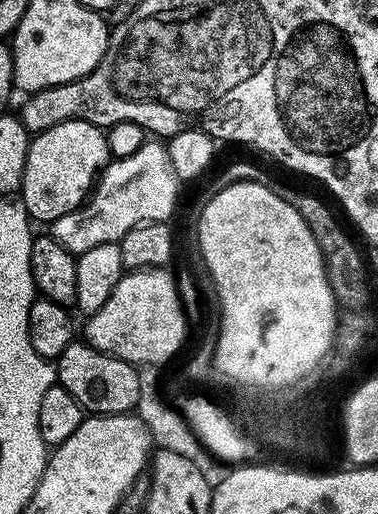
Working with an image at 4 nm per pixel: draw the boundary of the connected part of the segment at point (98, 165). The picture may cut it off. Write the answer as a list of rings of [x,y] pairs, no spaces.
[[[69,119],[52,129],[39,131],[30,140],[26,154],[20,202],[35,224],[53,225],[65,215],[73,215],[85,204],[96,180],[112,159],[106,131],[83,119]]]

